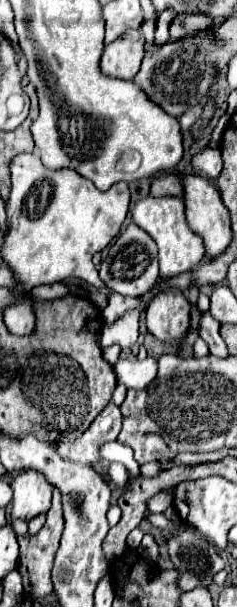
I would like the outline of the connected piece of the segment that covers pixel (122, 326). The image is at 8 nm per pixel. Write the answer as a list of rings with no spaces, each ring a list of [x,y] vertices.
[[[131,311],[121,321],[113,323],[113,325],[103,325],[103,329],[101,329],[101,347],[113,345],[113,343],[119,343],[121,347],[135,345],[137,335],[139,335],[137,319],[139,319],[139,313]]]

